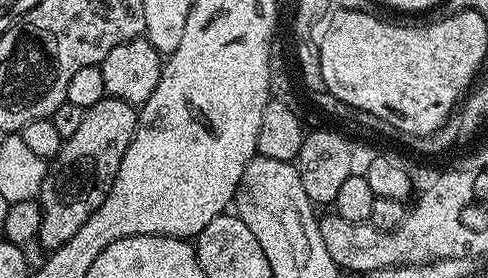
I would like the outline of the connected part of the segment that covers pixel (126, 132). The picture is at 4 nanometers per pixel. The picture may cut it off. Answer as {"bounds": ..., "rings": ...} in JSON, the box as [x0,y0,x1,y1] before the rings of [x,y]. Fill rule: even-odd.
{"bounds":[37,98,137,250],"rings":[[[105,98],[97,102],[97,106],[84,111],[81,126],[73,138],[64,140],[61,150],[50,161],[37,197],[43,211],[37,240],[47,250],[60,248],[69,242],[69,238],[89,222],[89,214],[105,202],[113,178],[117,178],[121,158],[125,158],[125,150],[129,150],[129,142],[135,136],[136,119],[137,112],[132,105],[123,100]]]}

